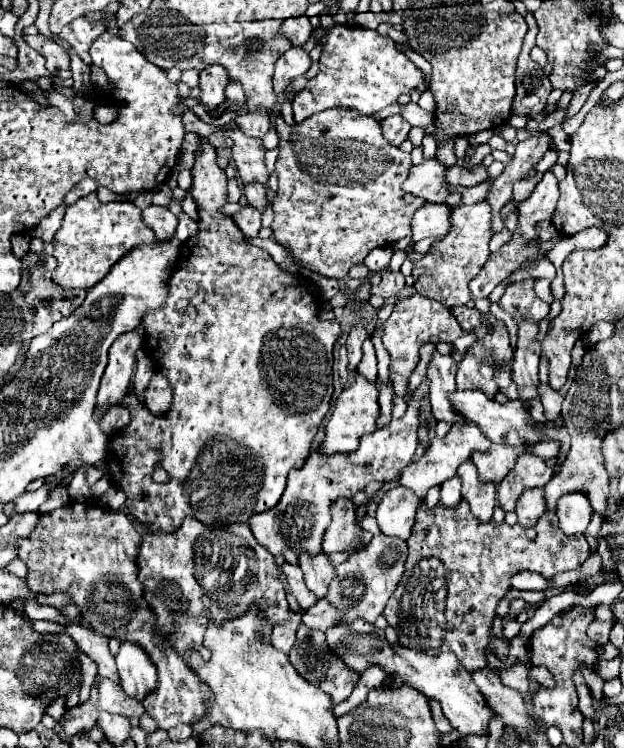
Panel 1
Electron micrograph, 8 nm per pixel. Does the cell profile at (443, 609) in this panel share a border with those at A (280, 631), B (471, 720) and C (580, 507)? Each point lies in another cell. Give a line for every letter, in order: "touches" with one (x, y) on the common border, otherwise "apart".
A: apart
B: touches (437, 655)
C: touches (564, 532)

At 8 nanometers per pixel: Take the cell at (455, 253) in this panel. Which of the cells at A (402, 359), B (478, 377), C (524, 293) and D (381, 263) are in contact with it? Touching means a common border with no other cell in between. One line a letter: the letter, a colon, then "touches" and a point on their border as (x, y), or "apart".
A: touches (433, 298)
B: touches (458, 305)
C: apart
D: apart

